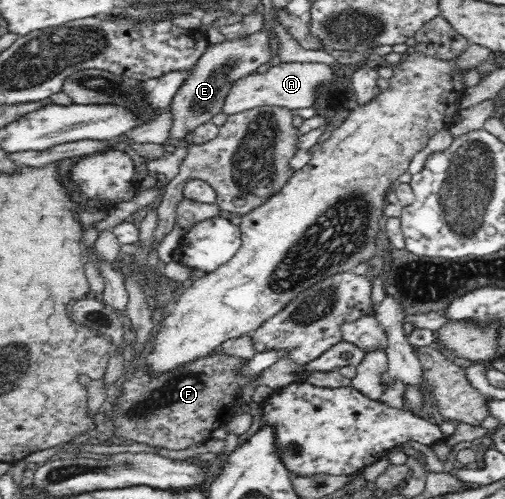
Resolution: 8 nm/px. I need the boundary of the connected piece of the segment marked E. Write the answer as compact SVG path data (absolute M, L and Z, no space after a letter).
M261 30L249 36L226 39L222 43L209 45L204 55L200 57L196 65L189 71L171 101L171 112L174 123L170 130L170 138L182 144L183 138L190 131L202 123L209 122L214 115L223 111L227 93L232 89L232 84L248 74L256 72L256 69L264 63L268 63L272 57L270 39Z

